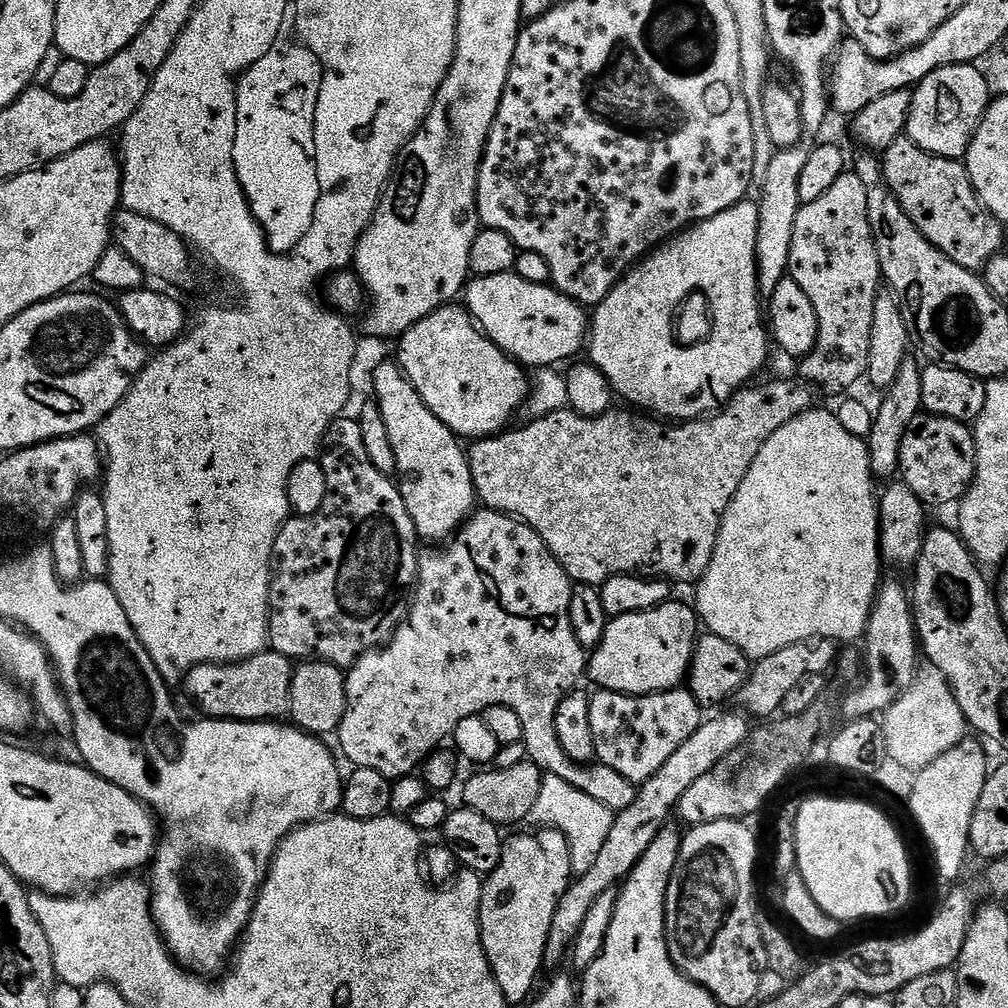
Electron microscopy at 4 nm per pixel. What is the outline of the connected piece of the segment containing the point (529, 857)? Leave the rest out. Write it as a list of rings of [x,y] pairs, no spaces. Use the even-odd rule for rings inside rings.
[[[540,828],[537,833],[537,836],[509,835],[500,865],[487,873],[480,890],[480,941],[494,978],[512,1006],[523,1005],[537,987],[554,910],[558,910],[562,894],[566,894],[574,879],[570,846],[562,833],[553,828]]]

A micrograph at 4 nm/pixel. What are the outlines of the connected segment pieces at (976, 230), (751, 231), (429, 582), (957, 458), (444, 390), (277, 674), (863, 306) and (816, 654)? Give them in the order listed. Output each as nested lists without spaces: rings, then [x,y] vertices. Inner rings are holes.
[[[901,138],[895,140],[887,150],[882,153],[882,163],[884,165],[884,177],[890,186],[890,190],[898,198],[902,210],[914,222],[921,234],[927,238],[942,254],[949,256],[958,266],[973,270],[983,270],[993,258],[1001,255],[1004,244],[1005,225],[1000,223],[1000,219],[978,198],[974,186],[970,182],[970,174],[967,167],[961,161],[942,158],[922,150],[913,140]]]
[[[745,198],[740,200],[730,210],[722,210],[722,214],[714,214],[714,218],[699,220],[698,223],[686,228],[682,232],[664,241],[655,250],[648,253],[629,272],[619,280],[610,290],[610,294],[601,304],[595,305],[590,316],[590,339],[586,344],[587,359],[610,382],[613,393],[624,400],[629,400],[631,407],[643,410],[656,418],[663,418],[668,422],[683,422],[685,420],[699,420],[728,403],[732,395],[755,381],[764,363],[768,360],[768,344],[770,348],[770,332],[766,327],[765,317],[762,315],[762,297],[758,278],[756,277],[756,239],[758,238],[758,203]]]
[[[476,510],[460,526],[460,531],[455,533],[447,541],[441,552],[424,552],[420,557],[420,575],[416,578],[414,595],[410,600],[408,609],[408,619],[396,629],[392,639],[387,644],[372,648],[366,654],[362,654],[356,663],[346,672],[346,698],[348,699],[348,713],[342,718],[338,729],[340,736],[340,748],[344,751],[344,756],[349,760],[349,765],[357,768],[369,768],[378,770],[390,781],[398,781],[403,776],[411,776],[423,765],[424,761],[441,747],[443,740],[447,741],[451,737],[453,730],[462,722],[462,718],[481,715],[490,706],[510,706],[514,714],[522,721],[524,739],[522,741],[527,759],[533,764],[537,764],[541,772],[549,776],[562,778],[562,782],[570,782],[582,794],[590,794],[590,798],[595,798],[602,802],[611,812],[618,813],[626,810],[630,802],[634,802],[638,791],[637,785],[630,783],[618,770],[610,770],[610,766],[593,762],[591,764],[579,764],[574,762],[562,750],[562,742],[558,742],[558,730],[556,729],[556,715],[558,706],[562,698],[568,695],[577,687],[576,684],[586,672],[586,650],[574,638],[574,630],[570,626],[570,598],[572,597],[573,581],[569,580],[566,570],[550,554],[550,550],[538,538],[538,534],[529,524],[524,524],[514,516],[507,516],[505,512],[493,512],[491,510]]]
[[[927,414],[917,416],[902,438],[899,475],[926,506],[955,505],[963,500],[976,476],[976,437],[973,429],[950,418]]]
[[[442,307],[410,326],[410,330],[406,330],[398,340],[398,363],[414,390],[418,390],[422,402],[430,406],[432,413],[448,429],[461,438],[487,438],[505,431],[513,423],[512,415],[525,407],[530,396],[530,376],[517,361],[480,331],[476,321],[469,316],[467,307],[456,307]]]
[[[265,650],[235,664],[196,664],[183,677],[182,685],[205,717],[272,722],[288,712],[293,671],[293,661],[288,657]]]
[[[844,171],[822,198],[800,205],[798,219],[794,221],[794,242],[790,242],[788,276],[806,290],[806,298],[814,302],[814,314],[818,314],[818,342],[812,353],[799,361],[799,375],[817,389],[825,388],[828,392],[844,392],[854,387],[865,379],[868,370],[874,302],[882,290],[878,250],[870,230],[870,218],[866,218],[866,190],[855,171]]]
[[[810,638],[807,642],[796,643],[794,646],[786,646],[778,650],[770,657],[757,661],[753,665],[751,675],[747,682],[736,693],[734,700],[739,707],[742,707],[749,715],[770,716],[776,714],[782,701],[786,698],[788,691],[795,687],[796,683],[802,682],[809,674],[824,676],[838,660],[837,641],[826,638]]]

